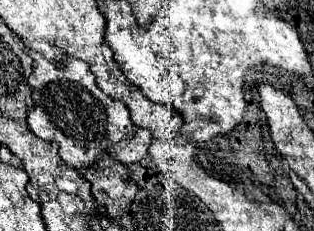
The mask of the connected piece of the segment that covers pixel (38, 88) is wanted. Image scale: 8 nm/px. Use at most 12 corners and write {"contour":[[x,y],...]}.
{"contour":[[33,53],[29,129],[83,169],[133,135],[85,61]]}

